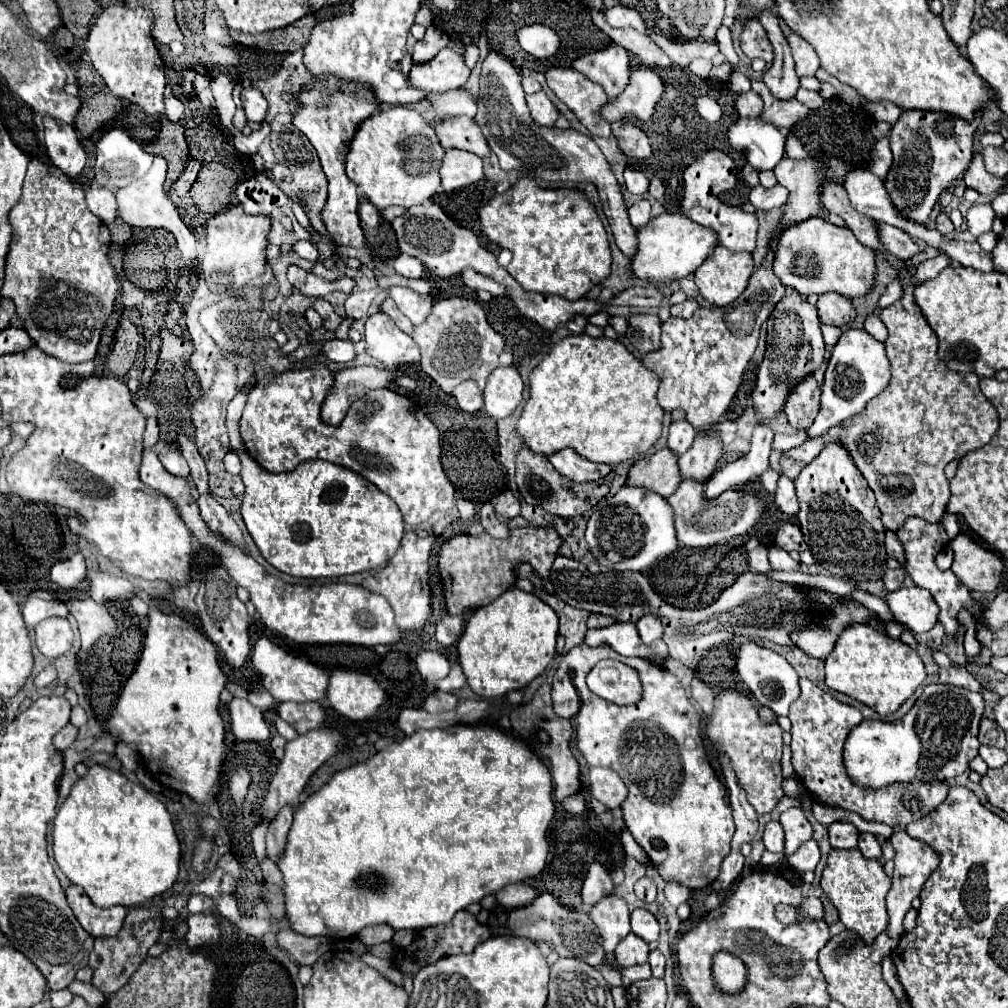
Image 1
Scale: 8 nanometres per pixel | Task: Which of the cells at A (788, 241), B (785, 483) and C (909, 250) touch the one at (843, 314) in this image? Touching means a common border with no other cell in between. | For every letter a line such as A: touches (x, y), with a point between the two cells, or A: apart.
A: touches (837, 293)
B: apart
C: apart

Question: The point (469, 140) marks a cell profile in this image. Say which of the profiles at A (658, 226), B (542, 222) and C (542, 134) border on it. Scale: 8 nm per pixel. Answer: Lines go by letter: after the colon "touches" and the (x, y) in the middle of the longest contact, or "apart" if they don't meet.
A: apart
B: apart
C: touches (483, 134)

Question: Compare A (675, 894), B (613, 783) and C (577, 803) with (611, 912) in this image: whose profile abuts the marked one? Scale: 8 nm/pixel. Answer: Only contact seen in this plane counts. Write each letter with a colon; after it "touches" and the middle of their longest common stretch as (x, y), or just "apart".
A: apart
B: apart
C: apart

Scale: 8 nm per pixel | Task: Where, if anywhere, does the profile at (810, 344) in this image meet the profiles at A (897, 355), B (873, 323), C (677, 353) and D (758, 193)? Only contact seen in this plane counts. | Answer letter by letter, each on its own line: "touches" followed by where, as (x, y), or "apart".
A: apart
B: apart
C: touches (775, 305)
D: apart

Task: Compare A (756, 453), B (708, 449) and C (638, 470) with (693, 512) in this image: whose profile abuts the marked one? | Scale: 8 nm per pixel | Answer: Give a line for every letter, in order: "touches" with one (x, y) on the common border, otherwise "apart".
A: touches (720, 493)
B: touches (693, 479)
C: touches (676, 489)

